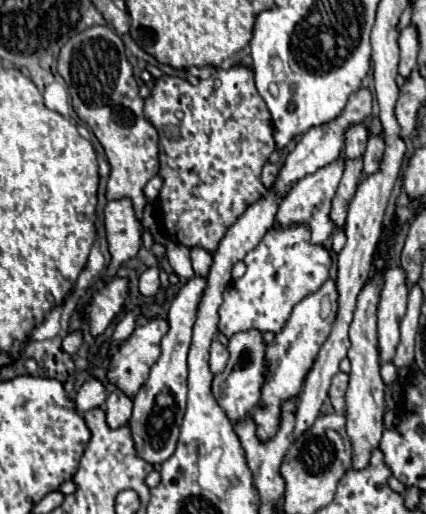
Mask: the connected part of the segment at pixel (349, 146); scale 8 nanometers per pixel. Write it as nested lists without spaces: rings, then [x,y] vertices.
[[[363,123],[351,125],[345,133],[345,157],[355,159],[363,155],[365,145],[367,145],[367,127]]]

